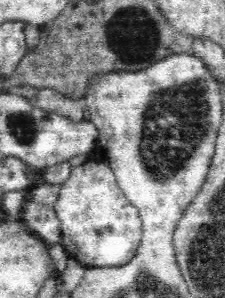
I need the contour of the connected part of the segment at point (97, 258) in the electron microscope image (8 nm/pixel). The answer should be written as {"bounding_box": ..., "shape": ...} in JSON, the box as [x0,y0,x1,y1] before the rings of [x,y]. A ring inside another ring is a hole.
{"bounding_box":[52,158,142,267],"shape":[[[92,158],[73,167],[68,180],[61,184],[58,198],[52,206],[61,224],[63,247],[70,257],[74,257],[84,267],[119,267],[136,254],[142,236],[142,222],[138,218],[140,214],[126,198],[106,162]]]}

